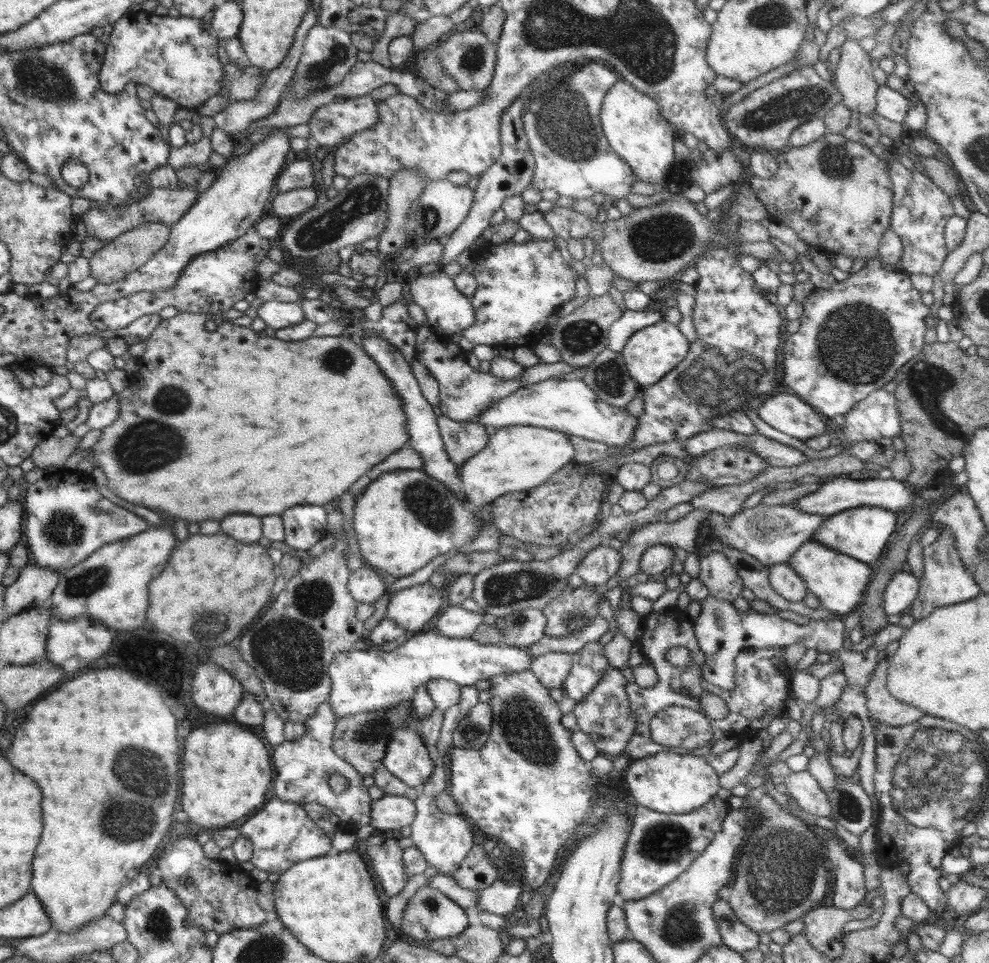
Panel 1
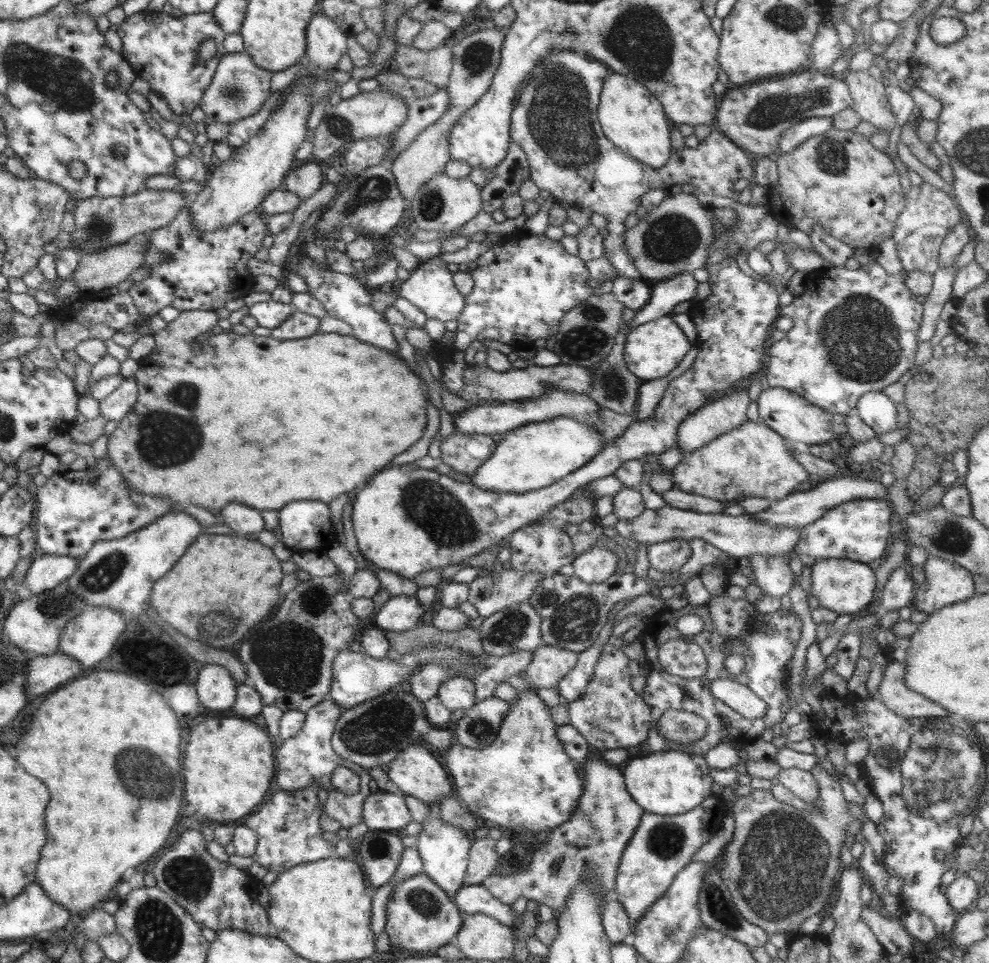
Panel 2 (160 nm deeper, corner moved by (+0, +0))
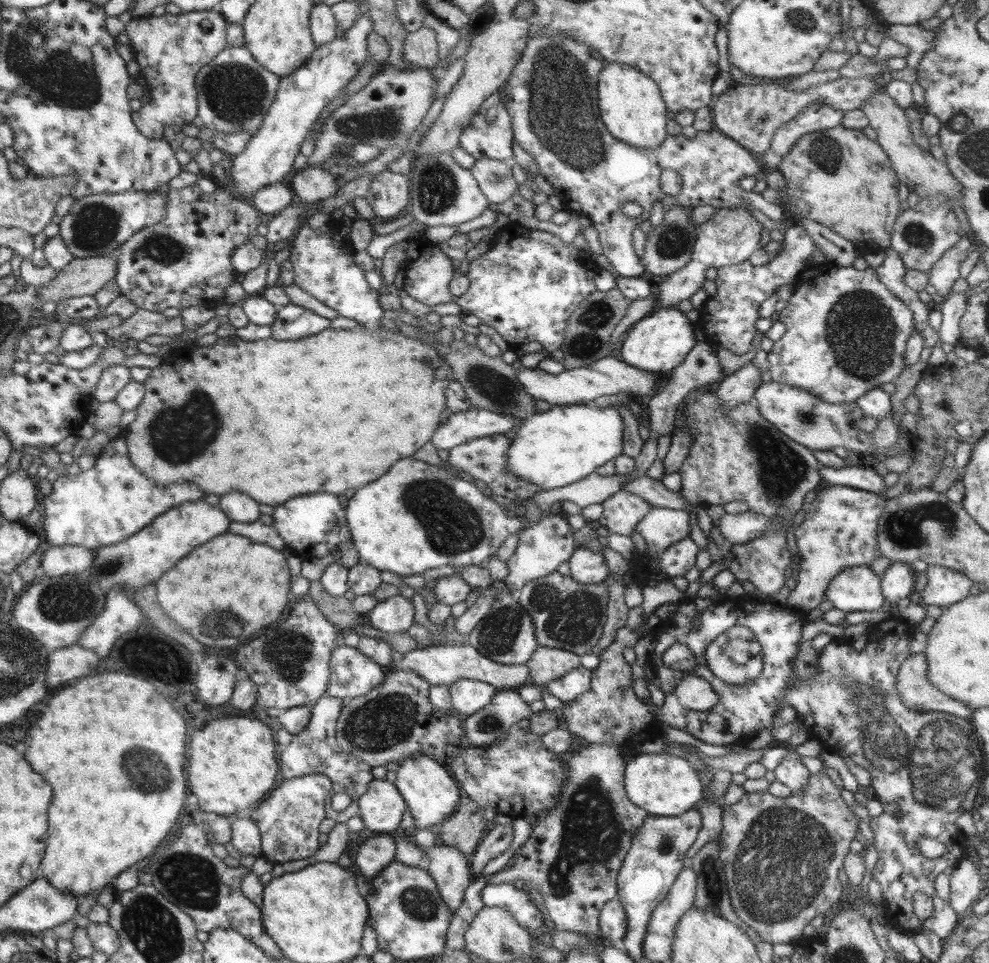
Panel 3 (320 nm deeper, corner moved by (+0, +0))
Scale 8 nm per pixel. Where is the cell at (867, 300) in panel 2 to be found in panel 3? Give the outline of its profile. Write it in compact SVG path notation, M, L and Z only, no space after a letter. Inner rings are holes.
M832 262L824 264L806 266L805 270L800 272L797 280L797 287L792 296L787 300L786 306L782 311L776 312L773 320L783 322L786 325L786 332L780 340L774 341L771 352L767 352L767 360L770 362L770 369L767 374L768 380L791 384L792 386L807 390L810 394L815 394L818 398L824 399L831 403L847 403L854 402L868 390L879 387L886 382L894 382L899 377L905 366L904 353L907 347L907 340L913 334L914 315L912 310L908 308L891 290L888 290L876 275L876 270L868 268L866 270L856 270L856 268L845 268L842 266L834 266Z

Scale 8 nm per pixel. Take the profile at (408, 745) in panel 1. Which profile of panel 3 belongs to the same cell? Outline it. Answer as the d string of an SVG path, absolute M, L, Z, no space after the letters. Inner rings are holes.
M416 754L399 762L394 786L406 801L407 808L415 820L415 827L430 829L434 824L442 824L455 812L462 797L462 790L449 769L428 756Z

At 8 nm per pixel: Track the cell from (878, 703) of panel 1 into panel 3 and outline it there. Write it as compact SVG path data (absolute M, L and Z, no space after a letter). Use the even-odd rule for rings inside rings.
M924 653L911 655L896 675L896 692L908 708L917 711L940 711L970 720L972 710L964 702L942 694L926 678L927 666Z

